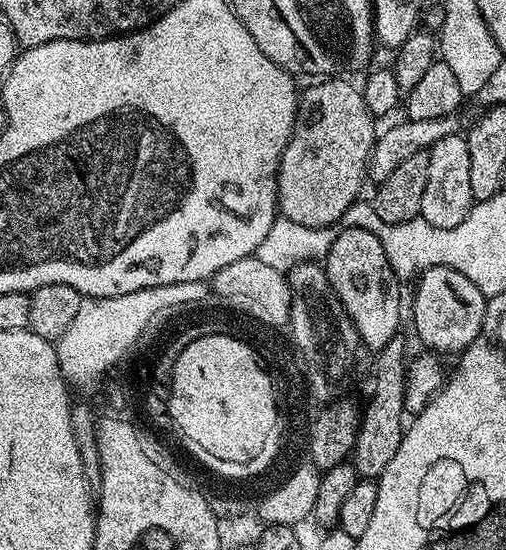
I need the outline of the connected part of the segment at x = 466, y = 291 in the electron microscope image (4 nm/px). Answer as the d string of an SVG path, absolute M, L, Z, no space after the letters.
M431 267L424 270L417 283L417 294L413 297L413 329L417 332L418 339L425 344L424 348L437 355L464 353L466 347L482 333L487 300L484 291L475 287L475 283L471 283L471 279L467 279L467 275L459 275L459 271L455 271L451 267Z

